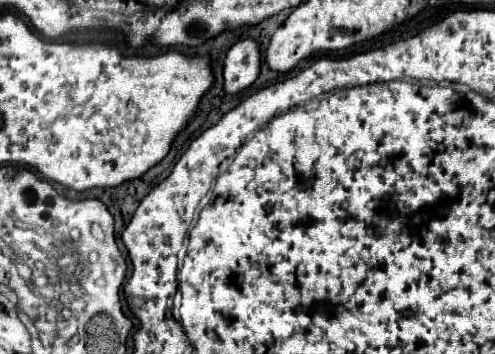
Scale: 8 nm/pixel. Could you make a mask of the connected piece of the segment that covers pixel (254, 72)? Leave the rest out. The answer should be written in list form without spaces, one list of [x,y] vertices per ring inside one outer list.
[[[254,38],[238,40],[224,60],[224,90],[236,94],[248,88],[260,74],[260,44]]]

